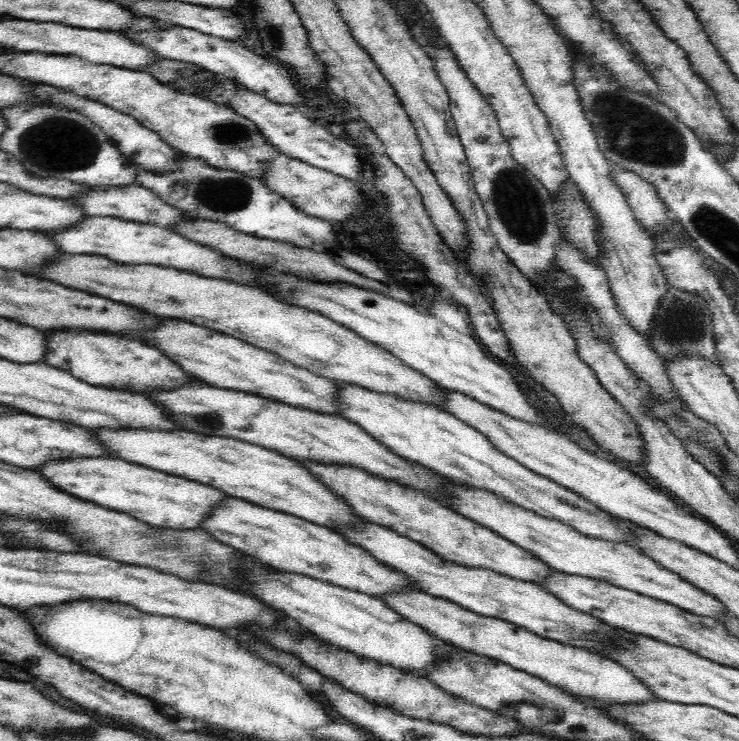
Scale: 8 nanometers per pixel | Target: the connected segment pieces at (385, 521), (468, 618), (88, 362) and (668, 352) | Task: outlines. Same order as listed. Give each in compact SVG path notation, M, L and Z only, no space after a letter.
M301 463L326 483L336 495L340 495L349 506L365 520L376 523L400 536L421 544L431 550L444 562L451 562L464 568L485 568L486 570L508 577L512 580L542 587L545 581L555 574L532 551L496 534L482 524L461 516L444 505L430 501L425 494L411 488L404 488L384 479L362 473L352 467L328 467L314 463Z
M417 590L380 596L380 599L386 605L390 605L396 613L404 615L409 621L430 631L432 635L464 651L503 662L585 701L595 700L599 704L609 704L609 706L626 706L626 704L646 704L658 699L656 694L650 691L650 687L638 679L632 671L614 659L591 653L584 648L574 648L542 638L524 628L514 626L511 622L480 616L453 602Z
M64 330L60 334L48 334L48 346L50 346L50 354L46 358L46 364L65 370L74 378L88 382L90 386L148 394L156 390L172 392L200 381L188 374L188 371L184 371L180 363L172 361L158 347L123 336L112 336L105 332L76 334Z
M666 281L664 294L660 295L647 331L648 344L663 359L691 356L691 358L701 358L715 366L720 365L720 359L716 353L712 309L708 307L706 299L700 297L700 294L696 292L676 288L672 283Z

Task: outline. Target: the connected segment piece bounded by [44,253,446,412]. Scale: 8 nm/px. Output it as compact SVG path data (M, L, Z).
M63 253L58 262L58 266L54 264L46 270L44 278L90 294L100 294L114 302L140 307L157 317L178 318L196 326L212 328L338 384L359 386L368 392L395 396L398 400L417 402L446 412L446 393L436 381L327 316L278 302L257 288L244 288L212 278L196 278L194 274L151 264L124 266L91 254Z

